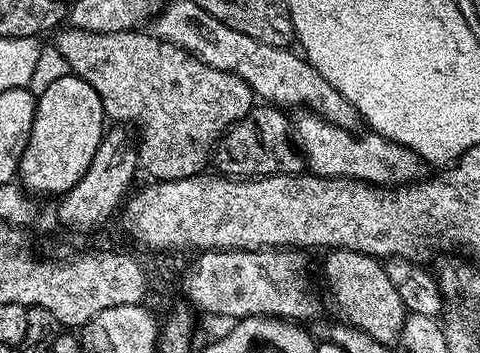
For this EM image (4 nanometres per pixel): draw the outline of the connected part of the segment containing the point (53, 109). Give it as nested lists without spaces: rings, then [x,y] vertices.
[[[63,73],[44,92],[39,92],[34,113],[34,125],[30,129],[30,141],[20,158],[18,182],[33,196],[59,197],[78,181],[82,173],[90,169],[94,153],[106,134],[106,116],[102,109],[102,97],[90,89],[86,81],[77,75]]]

